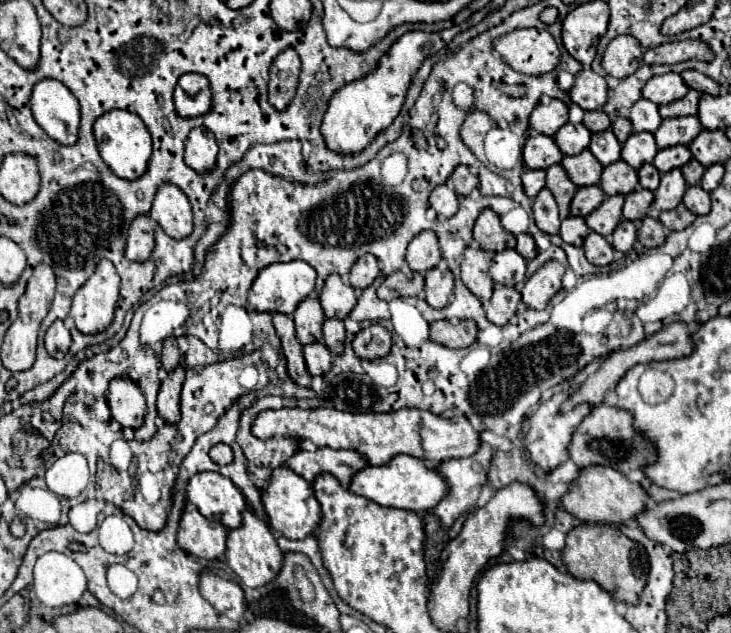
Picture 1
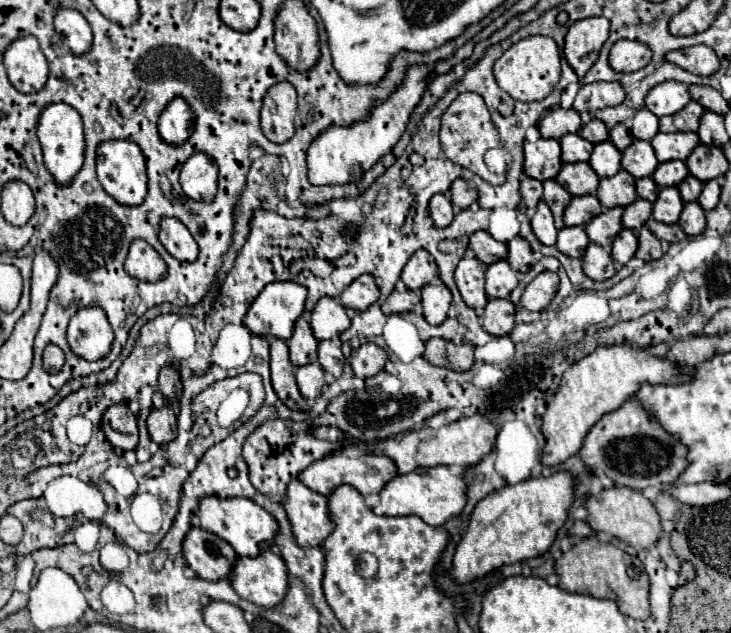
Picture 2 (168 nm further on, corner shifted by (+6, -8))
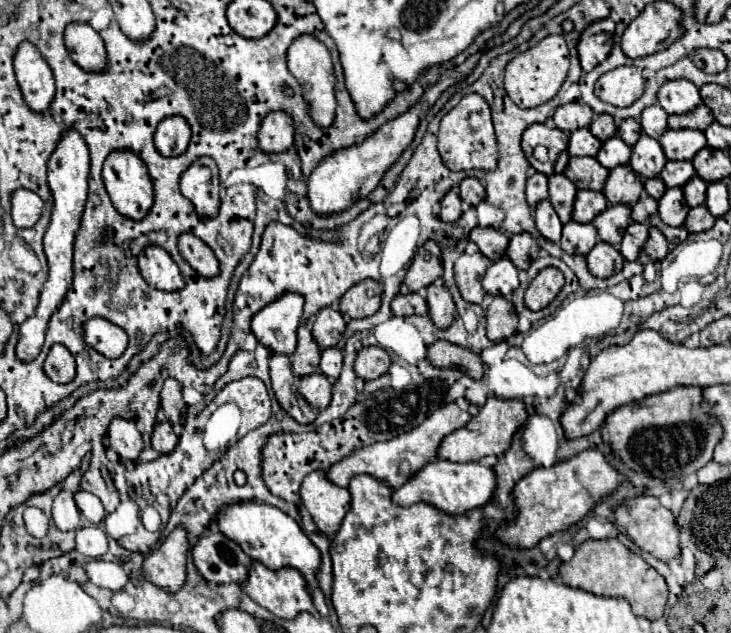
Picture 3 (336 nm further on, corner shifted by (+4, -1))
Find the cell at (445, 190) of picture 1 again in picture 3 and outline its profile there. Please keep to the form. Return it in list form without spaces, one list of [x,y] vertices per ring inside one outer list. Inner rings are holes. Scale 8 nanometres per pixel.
[[[449,191],[443,199],[441,199],[441,215],[439,219],[445,223],[455,223],[461,217],[461,199],[455,191]]]

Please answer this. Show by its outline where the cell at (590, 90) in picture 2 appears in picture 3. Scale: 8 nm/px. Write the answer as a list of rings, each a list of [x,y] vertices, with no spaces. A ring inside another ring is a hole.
[[[623,65],[597,79],[595,95],[615,107],[629,107],[635,99],[641,97],[643,85],[645,81],[641,77],[641,69]]]

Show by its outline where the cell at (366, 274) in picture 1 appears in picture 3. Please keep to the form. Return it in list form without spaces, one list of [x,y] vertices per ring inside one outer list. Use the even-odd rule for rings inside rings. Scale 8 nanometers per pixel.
[[[363,279],[341,297],[341,313],[351,319],[373,315],[381,305],[381,285],[375,279]]]

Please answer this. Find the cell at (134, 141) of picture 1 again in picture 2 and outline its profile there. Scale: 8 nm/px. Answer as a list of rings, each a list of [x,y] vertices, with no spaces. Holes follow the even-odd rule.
[[[109,140],[97,148],[97,176],[103,190],[123,206],[139,206],[147,194],[145,158],[137,144],[127,140]]]

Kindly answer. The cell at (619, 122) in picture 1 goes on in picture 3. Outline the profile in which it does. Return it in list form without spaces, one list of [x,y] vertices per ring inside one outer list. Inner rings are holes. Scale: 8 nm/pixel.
[[[623,119],[623,123],[617,129],[617,135],[627,143],[627,145],[635,145],[639,135],[641,135],[641,125],[635,119]]]

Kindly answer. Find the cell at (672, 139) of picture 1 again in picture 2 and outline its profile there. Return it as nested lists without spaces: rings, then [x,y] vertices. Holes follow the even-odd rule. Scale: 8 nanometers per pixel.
[[[659,132],[651,140],[651,146],[659,162],[685,160],[693,152],[693,148],[697,148],[697,144],[699,144],[699,136],[695,132],[673,132],[673,134]]]

